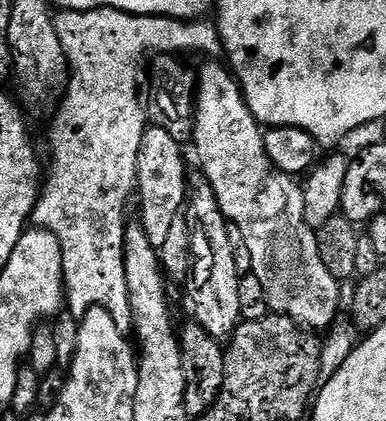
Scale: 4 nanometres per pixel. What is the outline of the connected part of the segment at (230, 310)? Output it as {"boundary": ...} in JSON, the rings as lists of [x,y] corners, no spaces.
{"boundary":[[[202,171],[189,172],[186,177],[186,204],[182,216],[190,227],[192,266],[182,289],[188,292],[188,305],[192,308],[191,320],[206,327],[208,334],[224,343],[231,338],[242,320],[238,307],[238,283],[242,274],[234,267],[234,251],[226,232],[229,220],[218,207],[218,195]]]}

